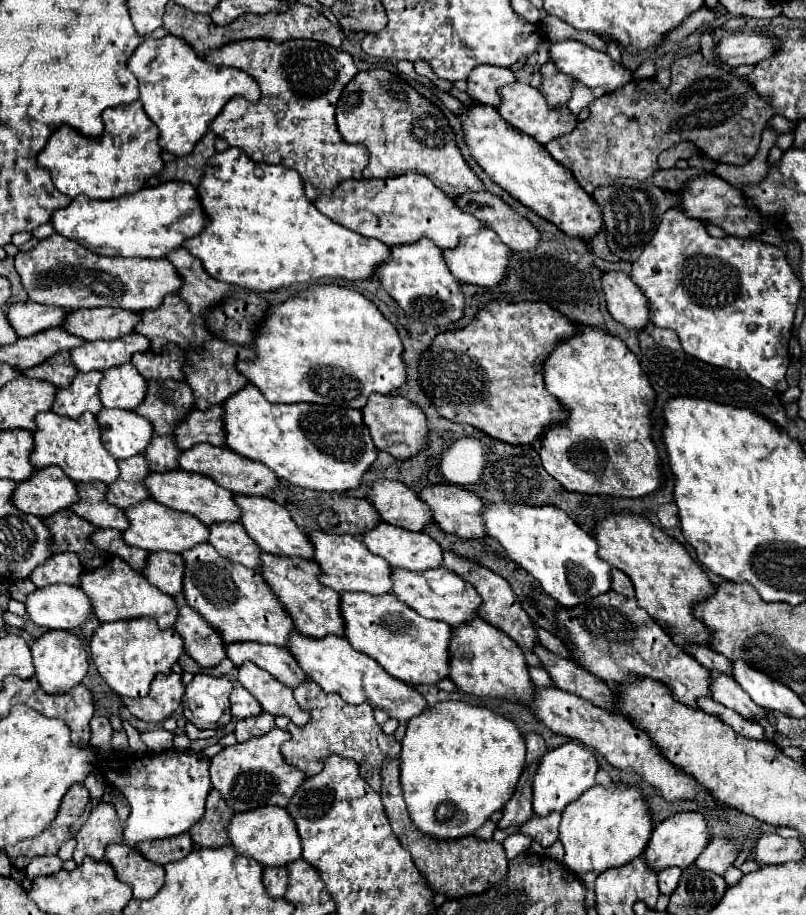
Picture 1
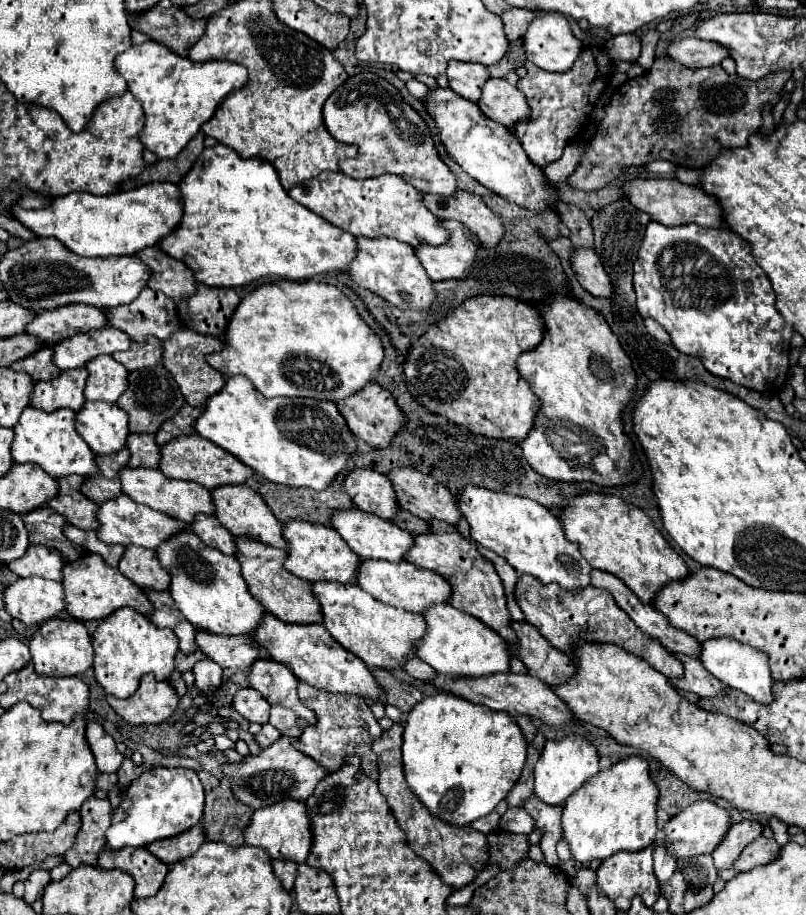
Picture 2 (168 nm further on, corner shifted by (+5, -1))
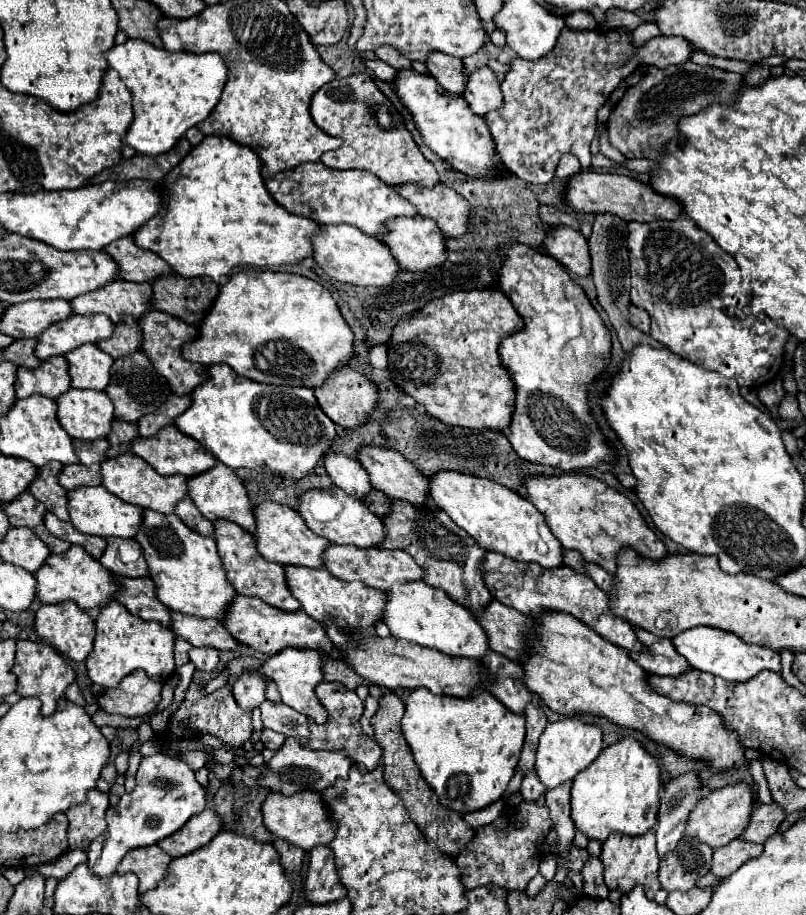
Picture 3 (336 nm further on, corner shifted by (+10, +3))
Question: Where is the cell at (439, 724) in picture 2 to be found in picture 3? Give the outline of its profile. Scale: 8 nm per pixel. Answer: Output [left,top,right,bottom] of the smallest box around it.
[402,687,524,815]

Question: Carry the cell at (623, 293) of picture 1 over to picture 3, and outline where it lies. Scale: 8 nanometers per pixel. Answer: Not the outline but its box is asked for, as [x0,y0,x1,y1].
[544,225,592,277]

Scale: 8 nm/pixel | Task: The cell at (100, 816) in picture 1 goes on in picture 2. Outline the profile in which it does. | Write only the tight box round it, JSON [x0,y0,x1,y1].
[65,797,111,869]

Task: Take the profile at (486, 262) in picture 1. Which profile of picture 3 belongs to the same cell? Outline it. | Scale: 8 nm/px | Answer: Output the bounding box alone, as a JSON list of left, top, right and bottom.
[376,217,446,271]

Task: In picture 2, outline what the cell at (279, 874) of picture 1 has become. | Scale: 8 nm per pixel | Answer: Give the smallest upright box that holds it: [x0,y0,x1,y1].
[273,859,297,879]

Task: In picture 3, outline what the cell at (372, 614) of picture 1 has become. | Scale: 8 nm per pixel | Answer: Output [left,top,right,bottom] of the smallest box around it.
[284,567,384,631]

